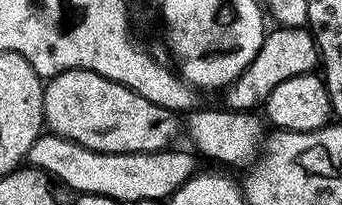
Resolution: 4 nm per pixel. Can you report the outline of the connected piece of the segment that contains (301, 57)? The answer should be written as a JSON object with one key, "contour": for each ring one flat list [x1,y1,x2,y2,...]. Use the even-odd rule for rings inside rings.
{"contour":[[277,26,275,30,269,30,265,34,254,61,250,61,250,65,246,65,246,69,236,78,235,83,229,83,223,92,225,95,222,103,227,110,255,112,267,103,270,93,274,93,274,89,282,85,282,81,290,81,290,77,299,75,311,75,317,70,320,51,316,48,316,38,312,36,311,30,303,26]]}

